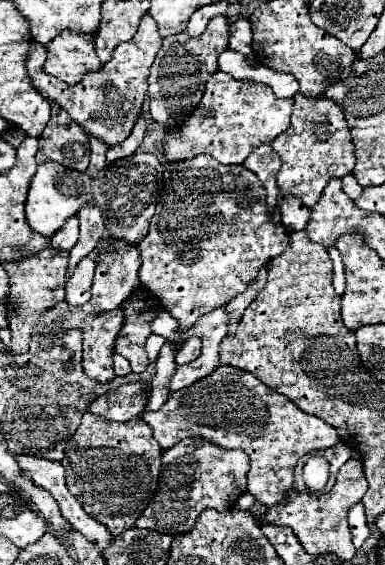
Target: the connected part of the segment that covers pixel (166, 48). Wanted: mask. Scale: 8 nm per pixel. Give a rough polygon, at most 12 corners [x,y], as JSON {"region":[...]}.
{"region":[[228,16],[202,36],[164,38],[148,76],[148,110],[178,126],[202,98]]}

